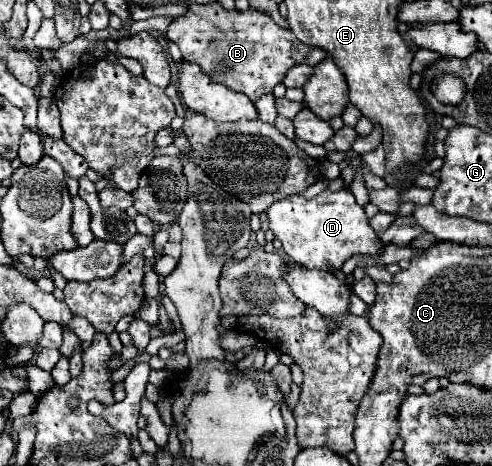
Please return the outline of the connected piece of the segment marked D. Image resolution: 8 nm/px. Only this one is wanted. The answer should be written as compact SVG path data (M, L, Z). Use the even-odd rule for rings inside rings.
M325 190L315 198L291 196L275 202L267 210L269 230L281 240L285 254L305 268L341 270L343 262L353 254L375 254L383 248L379 236L369 226L367 214L357 204L355 196L349 190Z

